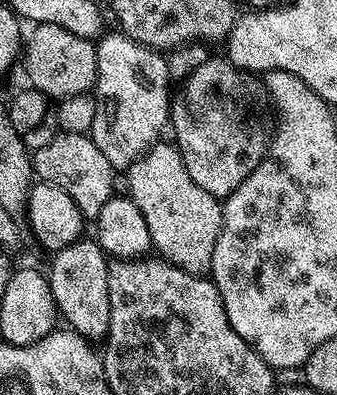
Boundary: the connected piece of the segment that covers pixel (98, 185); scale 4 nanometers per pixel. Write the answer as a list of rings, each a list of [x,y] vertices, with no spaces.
[[[89,133],[55,134],[52,140],[48,140],[48,144],[33,151],[32,165],[35,175],[41,181],[50,182],[56,188],[64,188],[64,192],[72,196],[78,211],[87,219],[97,219],[100,208],[104,208],[104,204],[108,204],[108,200],[115,197],[112,188],[115,168],[112,164],[108,164],[104,152],[96,148]]]

